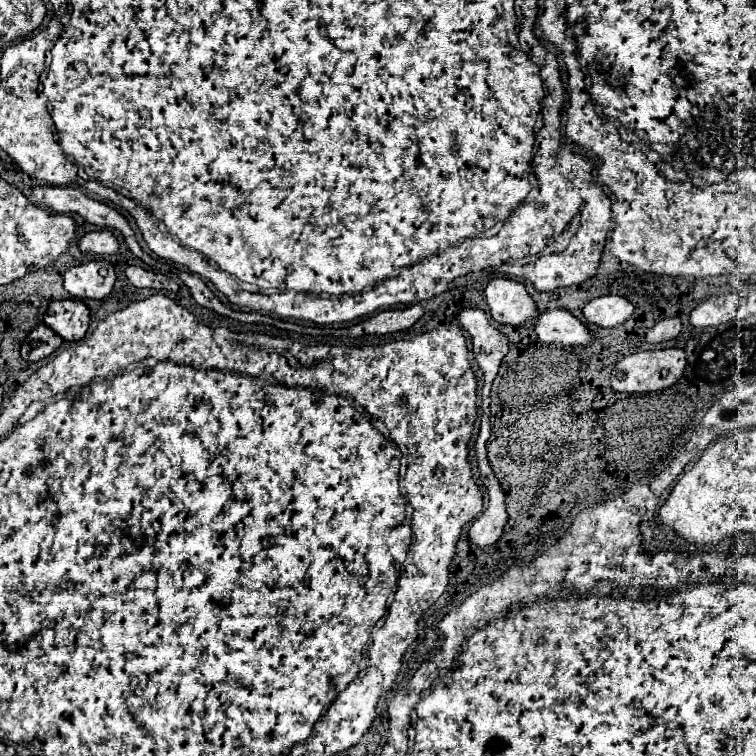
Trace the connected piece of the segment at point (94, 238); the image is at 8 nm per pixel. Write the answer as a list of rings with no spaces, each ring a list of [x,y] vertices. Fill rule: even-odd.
[[[110,230],[88,232],[78,240],[78,248],[82,254],[92,256],[112,256],[118,254],[118,240]]]

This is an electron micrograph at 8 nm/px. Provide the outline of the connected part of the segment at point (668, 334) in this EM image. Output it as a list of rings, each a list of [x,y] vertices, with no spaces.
[[[678,316],[664,318],[656,322],[654,326],[647,332],[646,341],[651,344],[668,342],[668,340],[676,338],[682,329],[682,322]]]

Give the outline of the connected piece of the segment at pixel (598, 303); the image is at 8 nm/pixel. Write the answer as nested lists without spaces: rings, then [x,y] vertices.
[[[600,296],[584,306],[584,318],[600,328],[616,328],[632,316],[632,304],[624,296]]]

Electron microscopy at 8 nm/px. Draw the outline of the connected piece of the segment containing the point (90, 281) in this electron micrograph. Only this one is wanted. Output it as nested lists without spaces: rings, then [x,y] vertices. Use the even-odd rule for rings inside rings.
[[[92,260],[80,266],[72,266],[64,274],[64,288],[78,300],[106,298],[116,282],[114,266],[108,260]],[[100,270],[106,270],[102,276]]]

